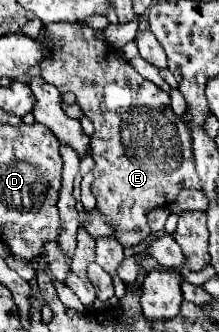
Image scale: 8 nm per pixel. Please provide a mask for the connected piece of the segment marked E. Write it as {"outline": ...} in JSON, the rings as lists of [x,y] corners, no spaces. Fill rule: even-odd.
{"outline":[[[58,22],[48,24],[44,42],[52,44],[52,58],[40,62],[42,78],[56,86],[62,94],[64,90],[72,90],[76,94],[76,104],[82,112],[92,120],[94,134],[92,134],[92,158],[94,158],[94,182],[92,194],[98,202],[98,210],[108,218],[110,224],[116,226],[116,240],[122,246],[136,246],[148,234],[150,228],[146,224],[146,214],[156,206],[166,206],[176,200],[182,190],[196,188],[200,190],[202,182],[198,182],[198,174],[194,170],[194,156],[192,156],[192,142],[190,130],[180,116],[176,116],[170,108],[170,94],[160,90],[150,80],[142,78],[130,62],[126,62],[118,52],[102,38],[96,36],[92,28],[86,24],[72,24],[72,22]]]}

